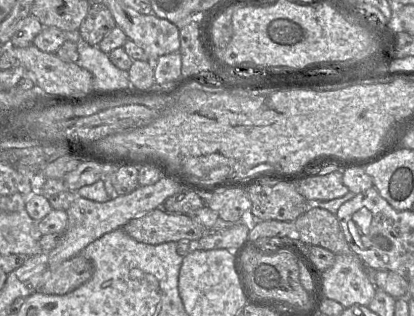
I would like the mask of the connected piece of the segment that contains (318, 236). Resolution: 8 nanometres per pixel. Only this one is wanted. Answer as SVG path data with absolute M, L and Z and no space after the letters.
M308 209L295 221L298 239L308 246L320 246L335 255L354 254L348 245L337 216L326 209Z

